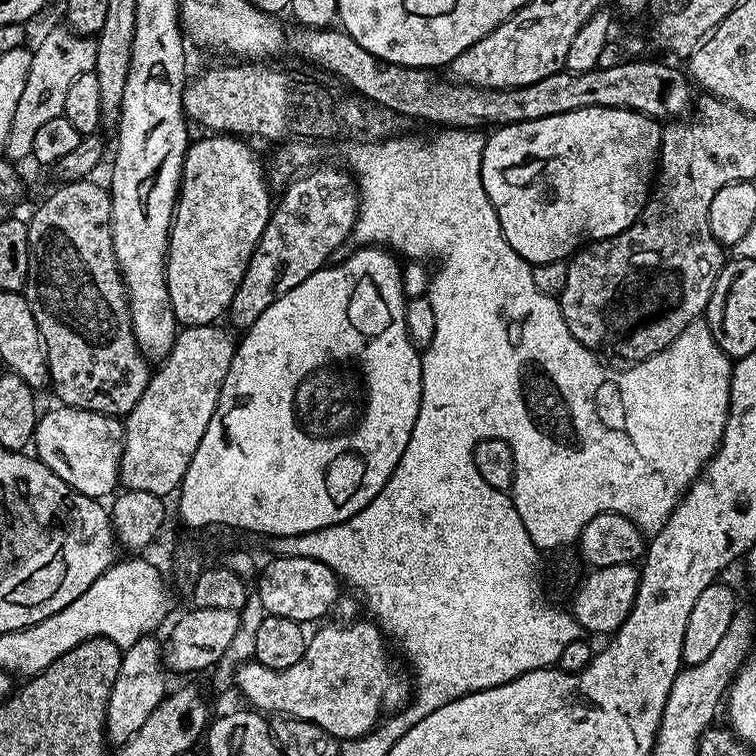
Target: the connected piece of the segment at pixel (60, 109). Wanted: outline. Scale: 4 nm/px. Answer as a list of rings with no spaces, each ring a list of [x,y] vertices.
[[[58,26],[47,35],[47,39],[37,52],[32,53],[30,70],[26,78],[26,90],[22,90],[22,99],[18,102],[18,110],[14,110],[14,122],[10,126],[7,155],[13,161],[31,157],[34,146],[34,134],[50,118],[58,118],[64,114],[66,106],[66,90],[70,90],[70,82],[78,78],[78,74],[86,74],[96,67],[96,41],[87,36],[79,36],[67,26]]]

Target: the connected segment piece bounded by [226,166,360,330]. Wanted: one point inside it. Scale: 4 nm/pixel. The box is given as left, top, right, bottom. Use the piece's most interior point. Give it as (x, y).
(319, 210)

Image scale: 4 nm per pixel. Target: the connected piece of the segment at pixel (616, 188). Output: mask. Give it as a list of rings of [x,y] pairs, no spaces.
[[[594,106],[593,108],[576,108],[574,111],[563,112],[558,115],[548,115],[546,118],[523,120],[520,123],[512,123],[501,125],[497,127],[491,134],[485,139],[484,153],[482,154],[482,186],[486,190],[486,194],[490,198],[490,202],[494,206],[494,210],[498,214],[498,222],[502,226],[502,234],[506,238],[506,242],[510,242],[510,246],[514,251],[520,255],[523,260],[528,261],[529,264],[541,264],[542,262],[554,262],[555,260],[568,260],[573,254],[581,251],[585,246],[595,244],[597,240],[609,240],[612,236],[622,234],[622,230],[626,230],[631,226],[637,218],[640,217],[640,211],[644,209],[644,205],[648,203],[648,197],[650,195],[650,189],[654,184],[654,177],[658,172],[658,157],[660,154],[660,133],[662,131],[661,125],[657,123],[651,116],[645,116],[642,112],[635,112],[629,108],[603,108],[602,106]]]

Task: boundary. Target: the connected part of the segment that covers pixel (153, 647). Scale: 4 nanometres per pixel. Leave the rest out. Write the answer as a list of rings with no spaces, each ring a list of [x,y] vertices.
[[[149,634],[134,642],[134,646],[123,649],[118,678],[114,678],[114,686],[110,690],[106,706],[104,735],[109,745],[119,746],[134,738],[134,734],[138,734],[139,728],[146,723],[146,718],[150,718],[150,714],[154,714],[156,707],[164,701],[166,665],[162,659],[161,641],[159,644],[156,638],[155,635]]]

